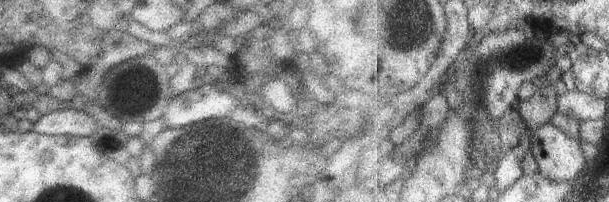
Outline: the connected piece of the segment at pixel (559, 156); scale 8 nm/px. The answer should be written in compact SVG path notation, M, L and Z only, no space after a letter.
M551 121L531 132L532 147L539 172L556 181L574 180L587 159L579 139L569 136Z

